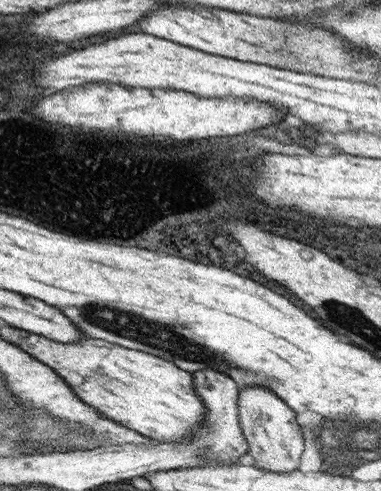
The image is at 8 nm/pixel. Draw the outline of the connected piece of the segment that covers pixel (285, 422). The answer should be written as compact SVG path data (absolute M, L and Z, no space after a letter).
M245 385L238 390L237 420L246 440L247 462L267 472L293 472L303 452L302 429L295 421L295 412L268 388Z

